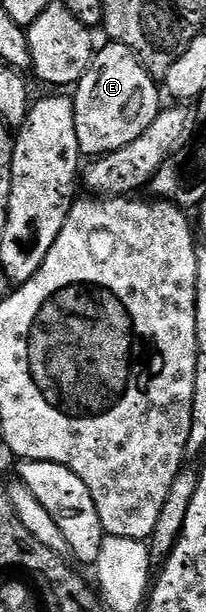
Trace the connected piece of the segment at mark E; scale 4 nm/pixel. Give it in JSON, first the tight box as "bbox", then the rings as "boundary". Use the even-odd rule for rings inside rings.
{"bbox":[72,43,163,159],"boundary":[[[105,43],[102,49],[100,46],[72,94],[75,135],[79,135],[82,154],[89,159],[106,157],[127,147],[127,143],[135,143],[135,139],[139,139],[161,114],[161,97],[163,93],[158,82],[130,49],[116,43]]]}

